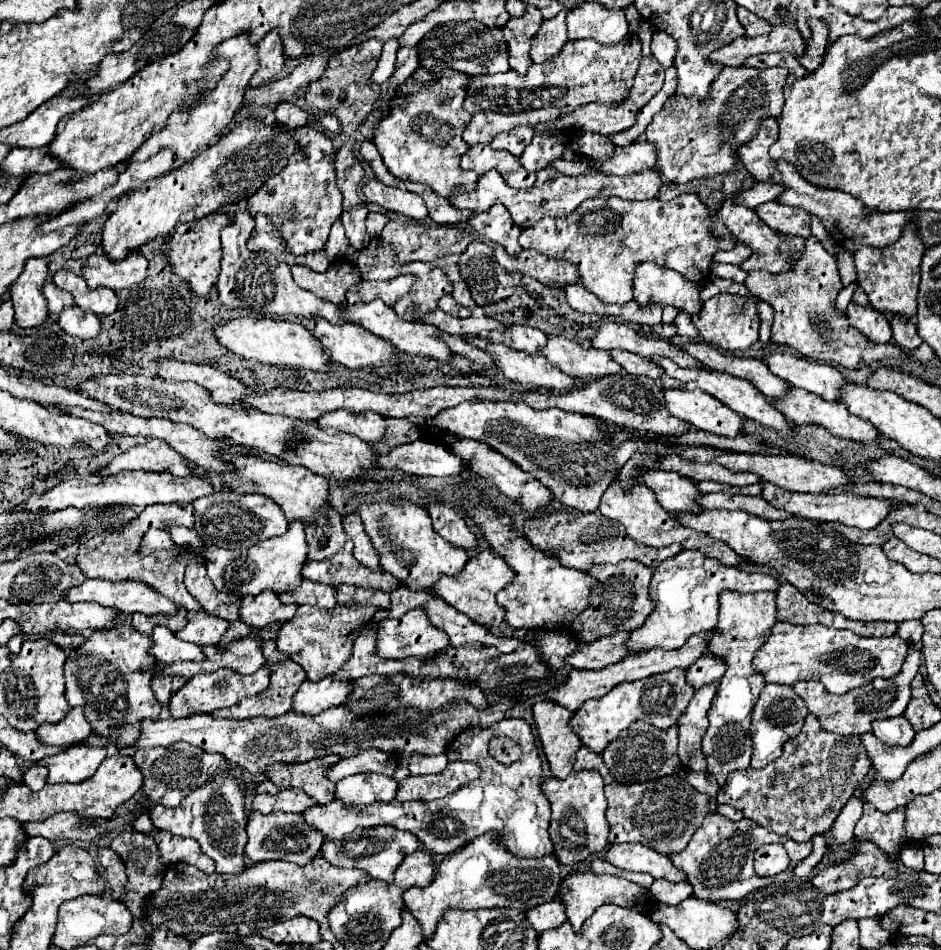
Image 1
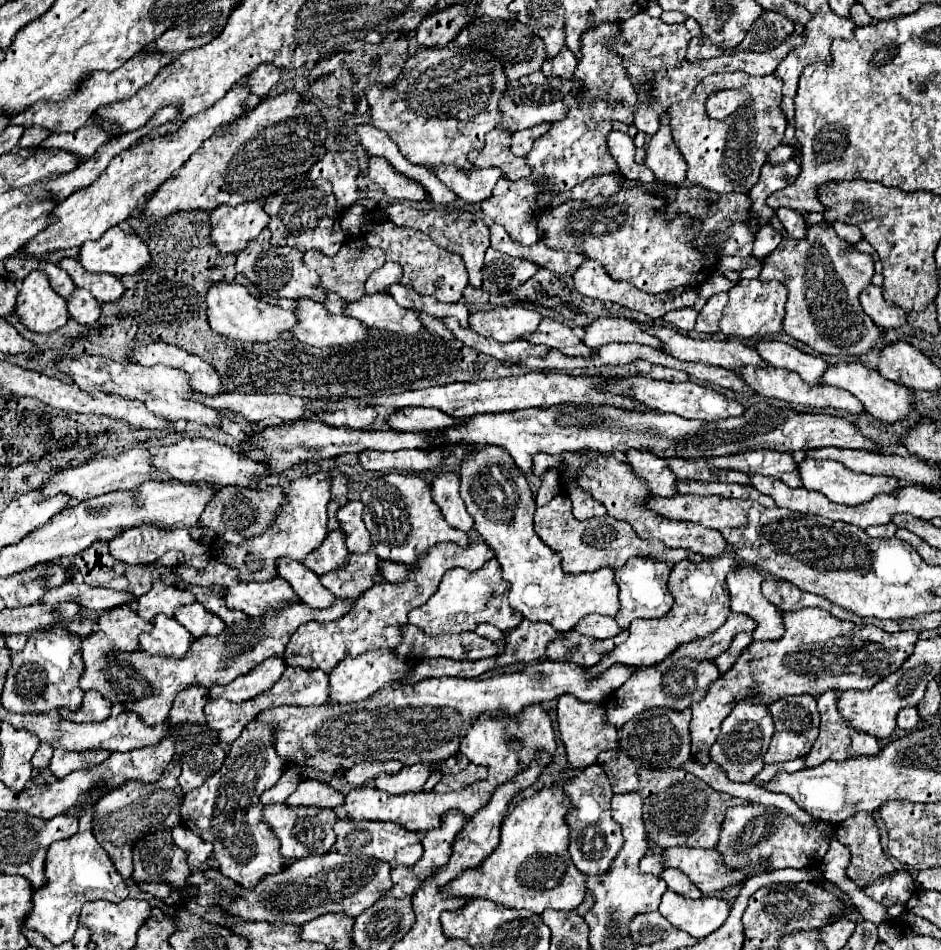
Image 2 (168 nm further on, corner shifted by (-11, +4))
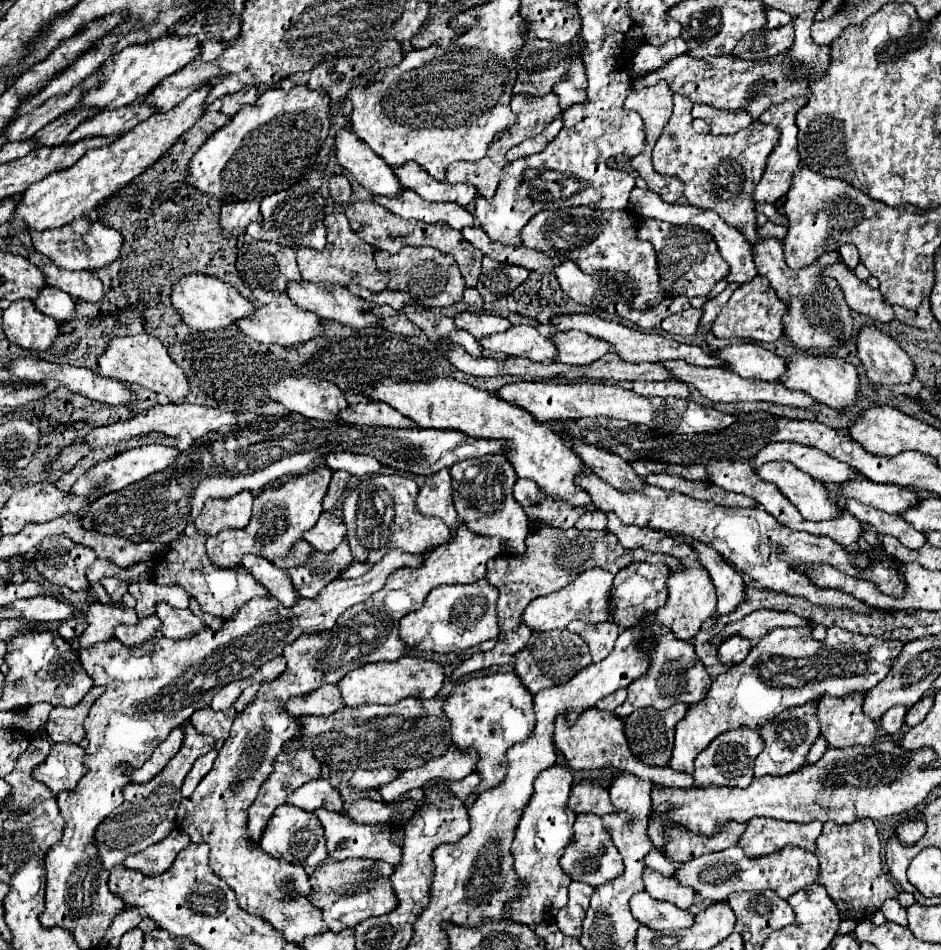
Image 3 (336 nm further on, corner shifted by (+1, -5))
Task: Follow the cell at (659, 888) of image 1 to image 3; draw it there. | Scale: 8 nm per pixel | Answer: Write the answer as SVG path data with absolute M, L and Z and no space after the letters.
M646 869L644 871L644 883L646 883L646 891L658 899L658 901L668 901L680 909L690 909L692 901L694 901L694 891L690 887L684 887L680 883L676 883L676 879L666 877L658 871Z

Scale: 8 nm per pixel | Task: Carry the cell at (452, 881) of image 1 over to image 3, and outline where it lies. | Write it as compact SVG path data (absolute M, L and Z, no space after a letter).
M552 765L544 769L534 781L534 795L524 809L520 819L520 827L516 829L516 837L512 843L514 867L526 885L520 889L518 899L508 903L510 919L526 925L538 925L542 921L552 921L556 911L568 903L568 885L570 877L560 867L560 857L564 849L572 841L572 825L576 821L576 813L568 809L568 793L572 789L572 771L566 765Z

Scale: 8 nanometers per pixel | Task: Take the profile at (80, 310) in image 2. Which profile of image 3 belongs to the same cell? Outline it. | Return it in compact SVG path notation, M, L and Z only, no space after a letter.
M44 287L36 299L32 299L34 307L56 319L56 321L68 321L76 315L74 311L74 299L70 295L64 295L64 291L56 291L56 287Z

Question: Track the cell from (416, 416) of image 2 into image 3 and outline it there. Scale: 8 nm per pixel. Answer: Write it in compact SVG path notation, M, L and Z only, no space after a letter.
M368 401L368 403L352 403L348 405L348 411L340 415L338 421L344 421L348 425L368 425L368 427L412 427L414 423L400 415L396 409L392 409L386 403L380 401Z

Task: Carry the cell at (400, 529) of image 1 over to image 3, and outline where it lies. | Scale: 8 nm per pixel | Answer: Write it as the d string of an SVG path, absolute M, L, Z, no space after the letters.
M372 475L356 485L356 489L344 499L342 513L348 529L348 541L352 557L366 565L376 565L390 549L402 549L406 553L424 553L450 539L450 529L444 521L424 517L416 509L418 485L410 477L402 475Z

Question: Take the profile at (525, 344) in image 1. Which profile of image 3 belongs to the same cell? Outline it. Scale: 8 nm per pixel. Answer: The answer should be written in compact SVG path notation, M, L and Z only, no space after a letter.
M462 311L454 317L454 325L458 329L472 333L476 339L480 339L484 335L506 331L510 327L510 321L504 317L496 317L496 315L478 315L478 313Z

